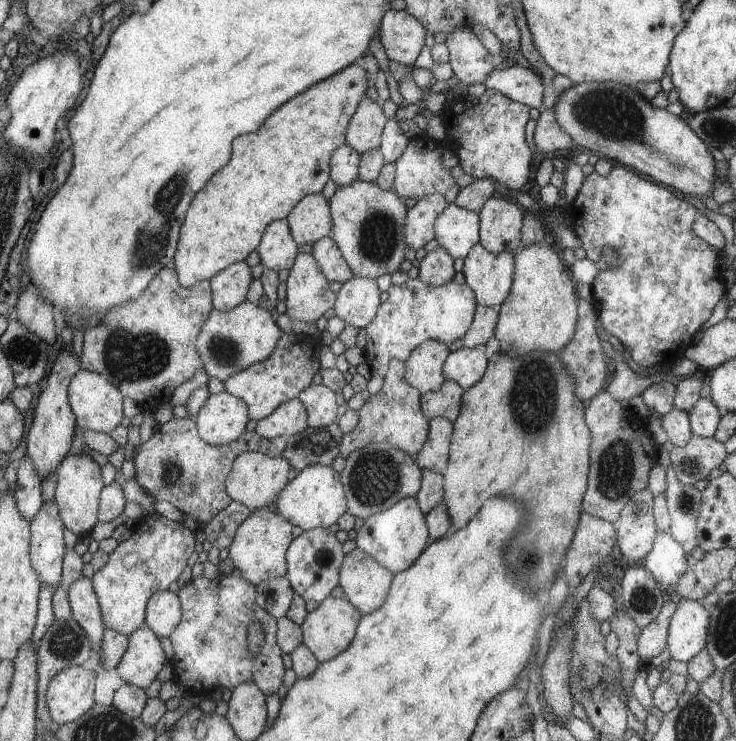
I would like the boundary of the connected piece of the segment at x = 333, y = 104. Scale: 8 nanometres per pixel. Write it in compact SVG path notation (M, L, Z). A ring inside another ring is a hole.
M353 63L283 104L267 119L268 124L264 124L264 128L235 139L236 156L232 156L232 164L212 176L212 184L208 184L208 188L202 188L194 196L186 213L179 232L173 267L181 285L191 287L202 281L210 281L231 264L245 261L252 251L258 250L264 231L271 223L286 219L306 195L322 192L322 188L330 180L330 156L338 146L346 142L347 127L350 126L359 104L363 102L366 90L366 70Z

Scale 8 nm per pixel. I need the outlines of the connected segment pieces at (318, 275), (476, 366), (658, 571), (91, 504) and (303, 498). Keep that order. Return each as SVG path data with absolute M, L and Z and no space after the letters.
M312 253L298 254L286 285L285 313L296 322L318 322L337 303L326 274Z
M485 345L476 348L461 347L451 352L446 358L446 364L443 366L444 378L452 380L463 386L465 389L474 387L476 383L485 375L486 354L484 354Z
M668 531L660 532L660 536L656 536L652 550L648 552L647 559L641 564L655 575L655 579L659 581L659 587L664 588L665 591L669 589L672 596L671 588L689 569L691 561L686 558L684 548Z
M73 454L64 459L56 471L56 488L54 502L58 506L59 515L64 528L68 528L78 537L90 534L99 522L98 498L103 492L102 468L90 458L90 454Z
M310 465L293 477L292 482L280 492L279 499L272 507L304 531L318 527L333 527L346 512L347 496L344 496L344 491L341 473L332 467Z

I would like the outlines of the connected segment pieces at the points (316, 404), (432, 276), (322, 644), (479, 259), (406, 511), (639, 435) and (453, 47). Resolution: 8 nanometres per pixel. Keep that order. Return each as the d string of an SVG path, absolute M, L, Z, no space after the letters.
M322 384L312 385L297 396L307 407L307 416L312 428L328 428L336 420L336 394L331 388Z
M437 245L426 253L418 266L419 279L424 284L435 285L436 287L448 284L454 278L454 266L452 256L447 249Z
M328 596L318 608L309 612L301 624L303 630L303 643L308 650L314 654L319 663L323 663L335 658L354 642L355 635L358 634L356 626L359 626L360 611L354 608L351 601L346 602L342 596Z
M478 244L466 258L463 258L465 283L474 291L479 303L485 307L499 307L506 302L513 283L514 255L511 252L493 253Z
M415 498L399 500L388 510L365 518L364 526L357 532L356 538L358 549L363 549L375 560L380 560L384 568L392 568L395 574L410 568L431 542L426 514L418 508Z
M600 392L588 402L588 428L592 428L591 436L596 436L596 444L590 445L590 478L588 490L584 492L581 502L583 512L616 524L623 512L622 508L627 506L632 496L648 488L648 476L658 463L659 446L650 438L648 426L642 421L642 417L630 406L622 406L620 401L612 398L608 392Z
M459 28L447 34L445 45L454 76L468 86L482 84L495 70L490 50L471 28Z

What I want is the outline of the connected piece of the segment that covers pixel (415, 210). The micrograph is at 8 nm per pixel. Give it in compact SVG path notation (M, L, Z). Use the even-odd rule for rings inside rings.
M440 194L426 196L408 209L406 241L415 252L435 240L435 222L450 206L447 197Z

